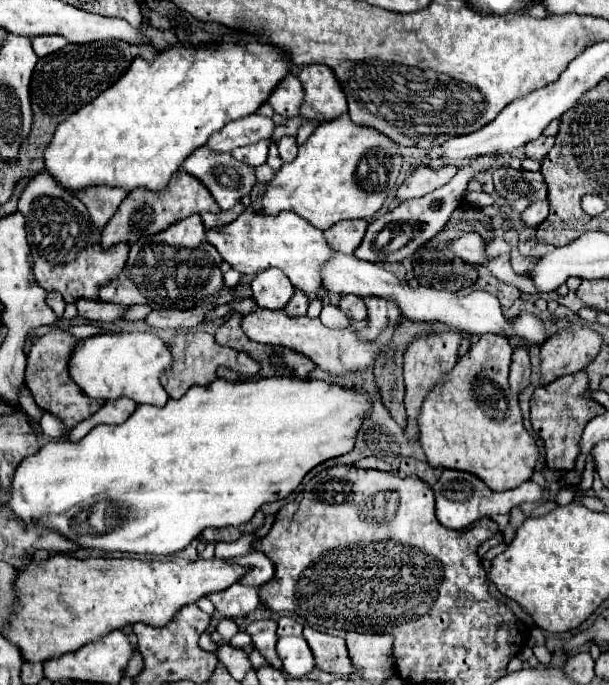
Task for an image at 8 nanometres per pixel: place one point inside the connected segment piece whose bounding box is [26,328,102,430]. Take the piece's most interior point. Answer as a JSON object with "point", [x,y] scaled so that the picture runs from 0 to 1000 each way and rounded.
{"point":[77,549]}

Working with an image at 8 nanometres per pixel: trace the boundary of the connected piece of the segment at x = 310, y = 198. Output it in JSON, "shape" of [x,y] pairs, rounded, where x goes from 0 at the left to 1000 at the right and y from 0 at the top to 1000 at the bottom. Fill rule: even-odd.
{"shape":[[[565,166],[545,178],[529,178],[489,216],[489,228],[453,248],[450,260],[433,274],[424,309],[456,312],[463,307],[479,307],[525,336],[558,321],[608,321],[647,277],[657,242],[660,228],[654,210],[611,187],[585,184],[571,166]]]}

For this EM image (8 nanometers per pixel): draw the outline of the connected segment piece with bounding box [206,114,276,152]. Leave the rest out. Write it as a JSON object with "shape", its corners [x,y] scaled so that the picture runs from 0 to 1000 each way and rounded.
{"shape":[[[411,166],[394,175],[378,178],[371,187],[348,196],[338,213],[345,213],[355,222],[381,222],[391,213],[404,213],[424,204],[447,201],[450,187],[453,181],[447,172],[437,172],[430,166]]]}

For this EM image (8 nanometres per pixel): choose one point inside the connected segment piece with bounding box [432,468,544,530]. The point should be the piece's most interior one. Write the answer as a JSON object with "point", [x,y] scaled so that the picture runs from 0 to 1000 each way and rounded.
{"point":[757,727]}

